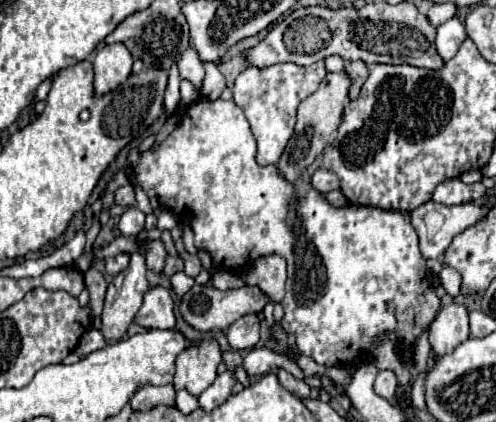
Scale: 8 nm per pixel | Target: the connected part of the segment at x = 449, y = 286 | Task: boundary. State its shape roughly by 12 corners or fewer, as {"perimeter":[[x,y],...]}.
{"perimeter":[[443,267],[439,279],[449,295],[459,295],[459,275]]}

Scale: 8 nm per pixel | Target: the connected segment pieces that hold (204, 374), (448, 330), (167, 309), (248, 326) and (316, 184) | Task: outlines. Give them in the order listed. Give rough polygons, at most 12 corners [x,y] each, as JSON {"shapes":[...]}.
{"shapes":[[[217,341],[177,357],[175,389],[199,397],[217,377]],[[441,307],[429,327],[433,357],[469,339],[467,307]],[[157,285],[135,317],[145,329],[175,327],[173,299]],[[239,317],[227,329],[229,345],[237,351],[259,341],[259,317]],[[317,169],[311,185],[319,193],[339,189],[339,177],[327,169]]]}

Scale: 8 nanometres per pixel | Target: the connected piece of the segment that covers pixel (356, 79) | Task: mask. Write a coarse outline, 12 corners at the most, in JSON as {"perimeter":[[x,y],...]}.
{"perimeter":[[363,61],[345,65],[351,79],[349,99],[359,95],[363,81],[367,79],[367,65]]}

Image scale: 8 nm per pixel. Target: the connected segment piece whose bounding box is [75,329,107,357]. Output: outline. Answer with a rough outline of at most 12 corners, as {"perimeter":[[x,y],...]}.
{"perimeter":[[99,329],[89,331],[79,339],[75,351],[85,357],[103,349],[107,341]]}

